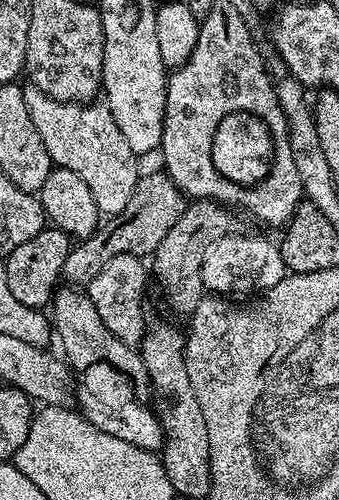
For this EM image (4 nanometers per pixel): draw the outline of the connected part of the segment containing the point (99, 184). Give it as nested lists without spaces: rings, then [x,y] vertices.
[[[32,84],[24,88],[24,101],[28,103],[28,113],[32,115],[36,131],[40,131],[40,139],[44,139],[44,147],[48,147],[51,162],[59,169],[76,171],[76,175],[88,183],[99,214],[122,213],[138,186],[140,157],[128,147],[109,107],[105,103],[57,101]]]

